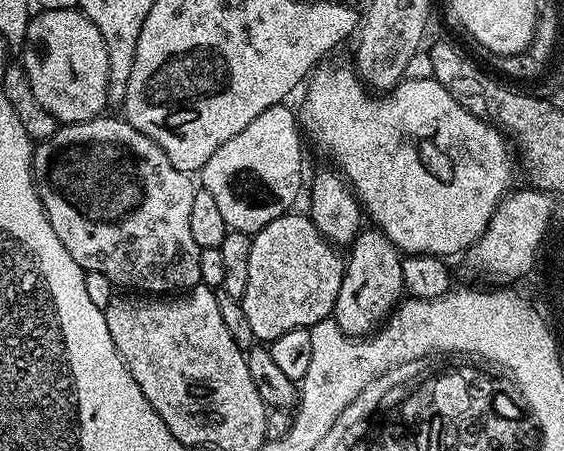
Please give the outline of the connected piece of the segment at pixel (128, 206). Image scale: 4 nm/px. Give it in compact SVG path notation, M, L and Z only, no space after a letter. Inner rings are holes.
M98 117L91 121L66 123L58 126L57 132L51 137L40 140L34 146L33 184L45 210L47 221L51 221L51 229L55 229L55 237L59 237L59 241L63 241L63 249L67 249L67 253L71 253L71 257L75 257L75 261L82 271L103 273L103 277L107 277L107 281L113 284L114 288L132 289L137 293L180 293L188 291L190 287L198 286L201 283L201 274L199 273L201 247L195 245L195 236L191 233L191 201L195 183L193 184L189 180L192 178L186 172L175 169L175 165L171 165L171 161L167 161L167 153L163 153L163 149L159 149L159 145L155 145L155 141L151 141L151 137L139 133L139 129L135 129L130 123L125 122L124 118L105 118Z

